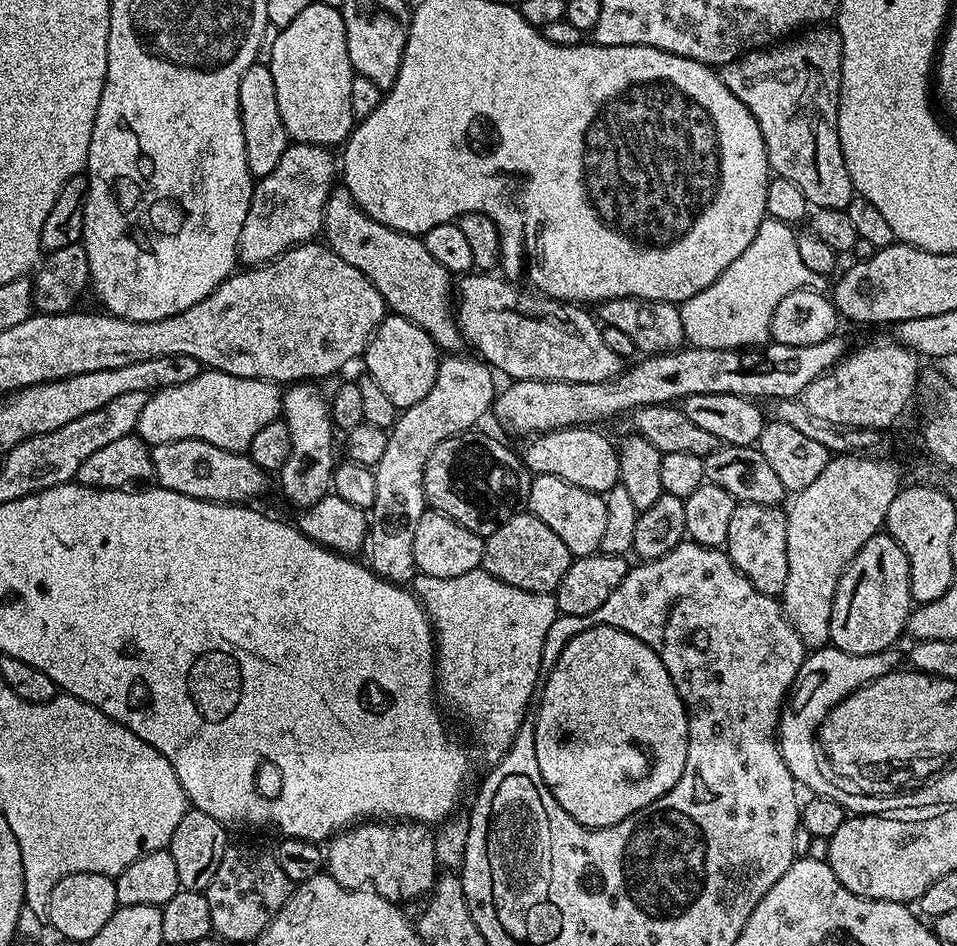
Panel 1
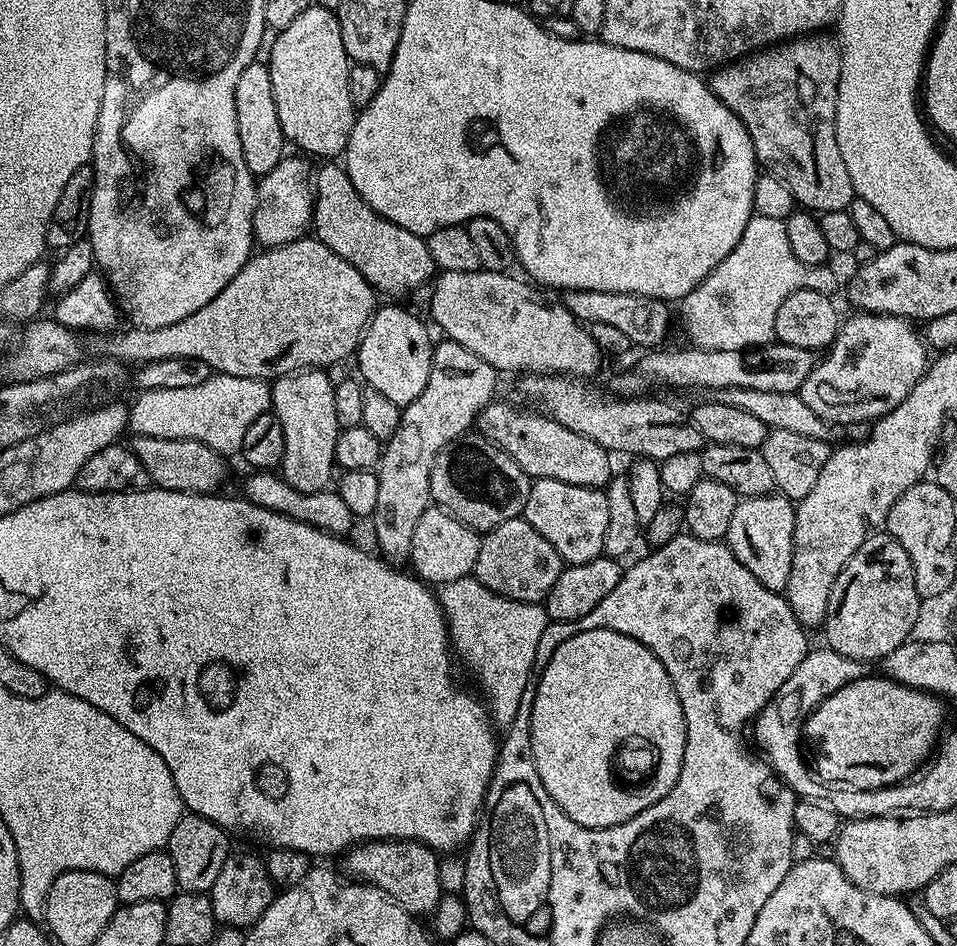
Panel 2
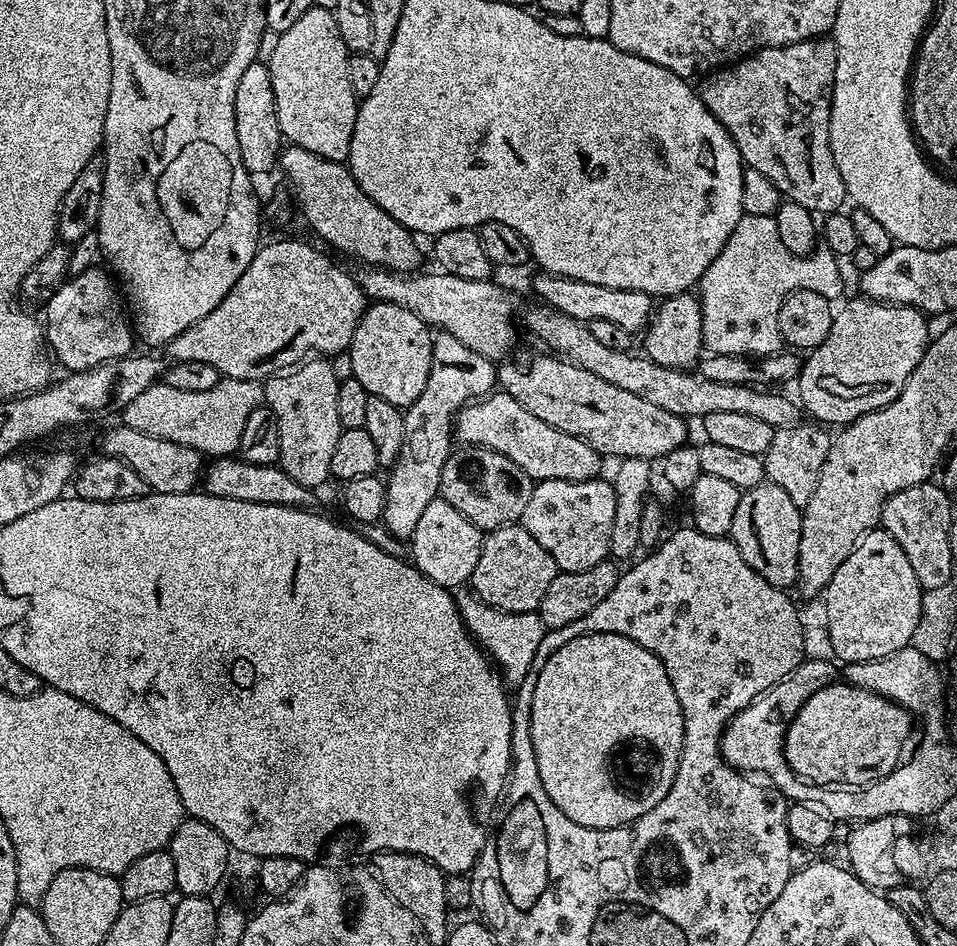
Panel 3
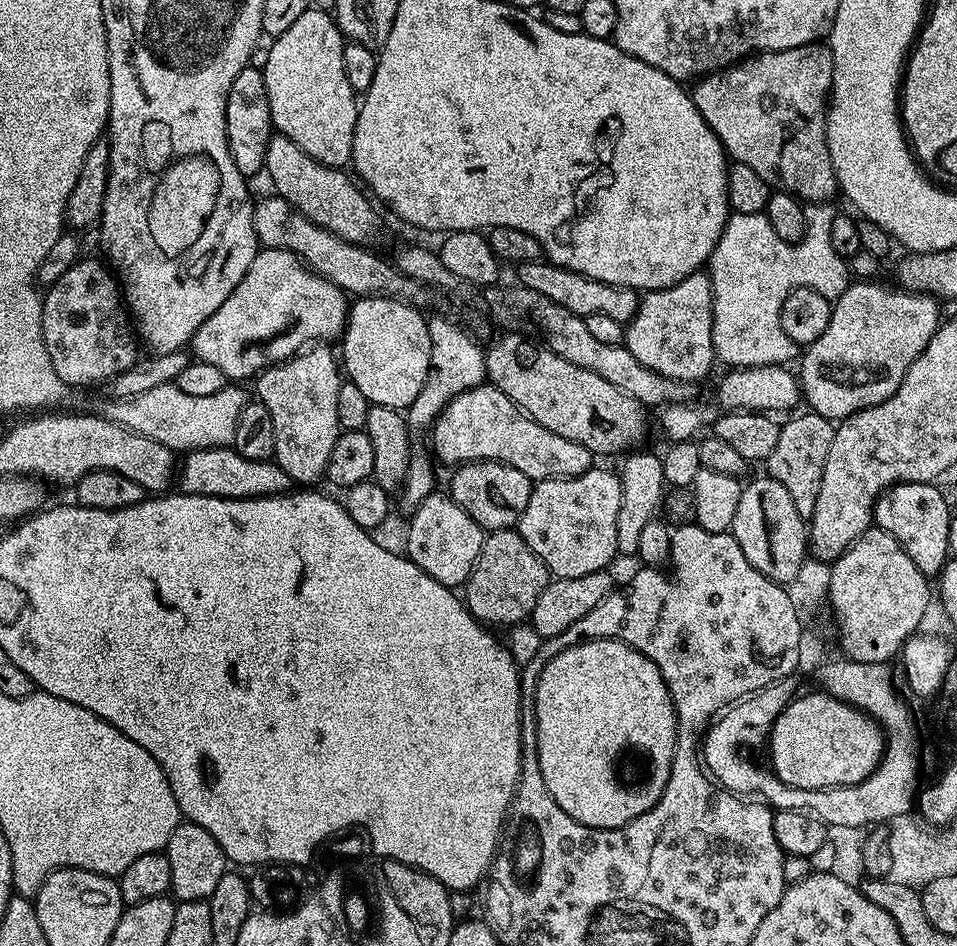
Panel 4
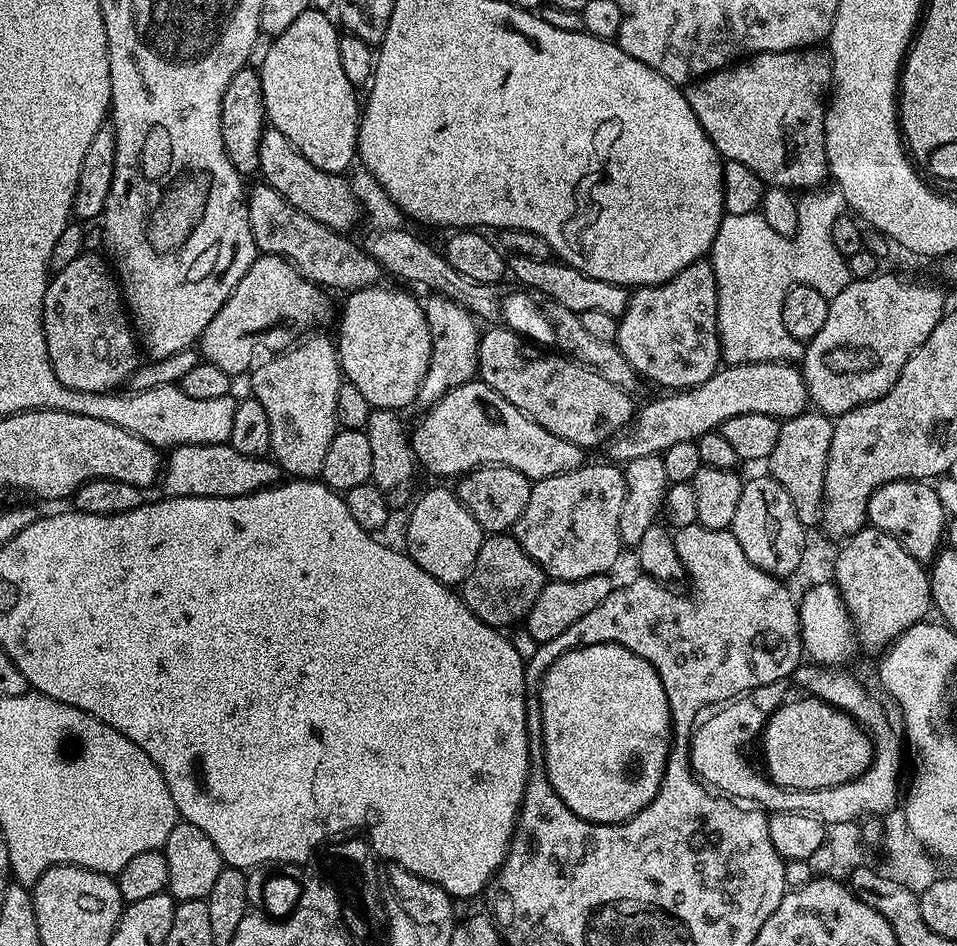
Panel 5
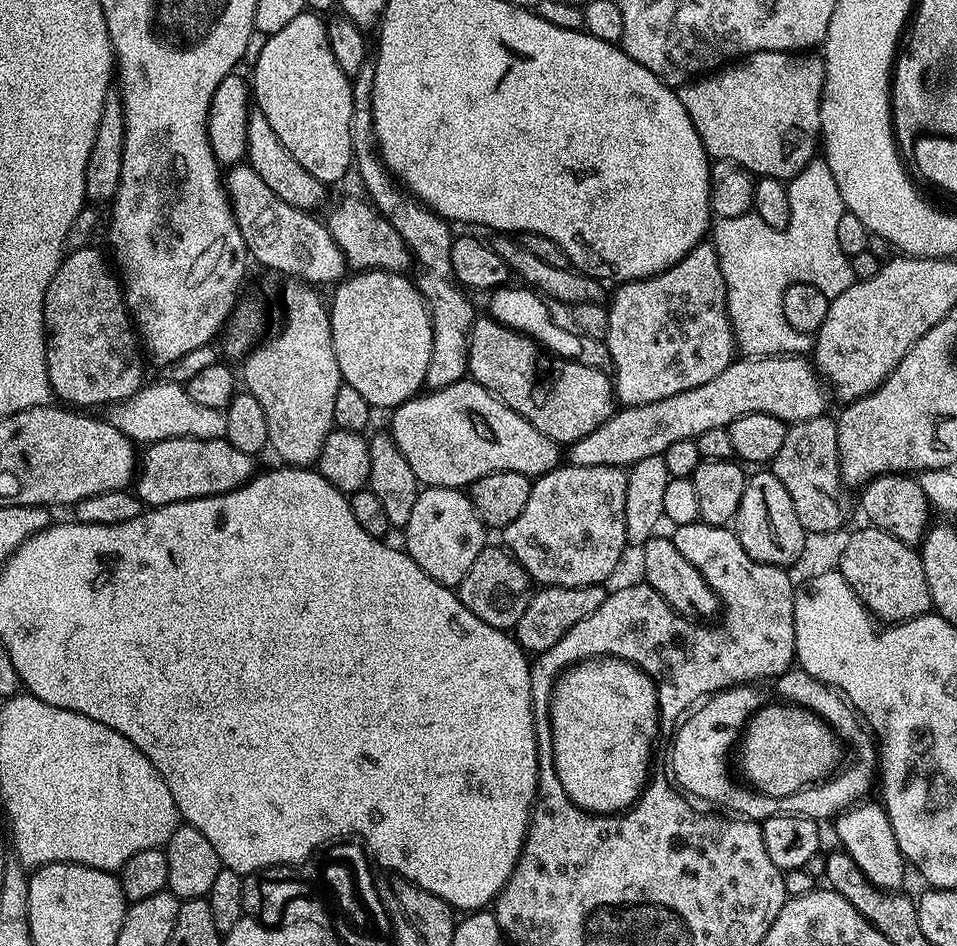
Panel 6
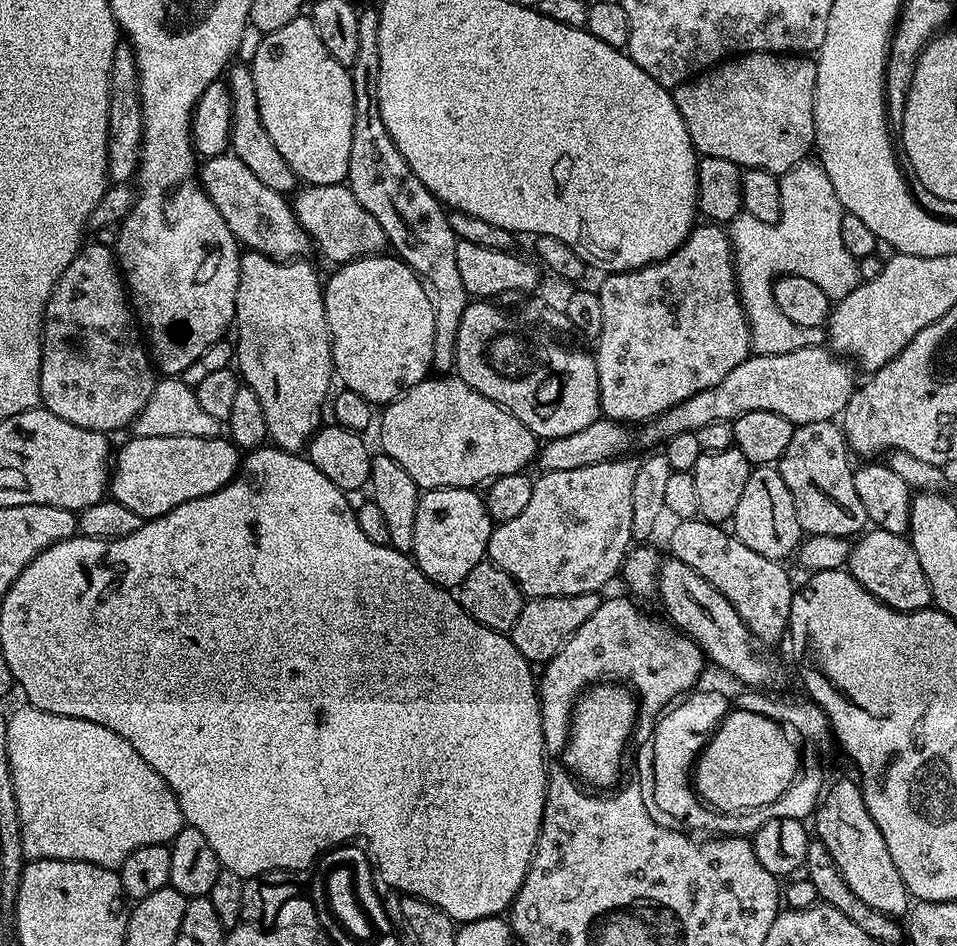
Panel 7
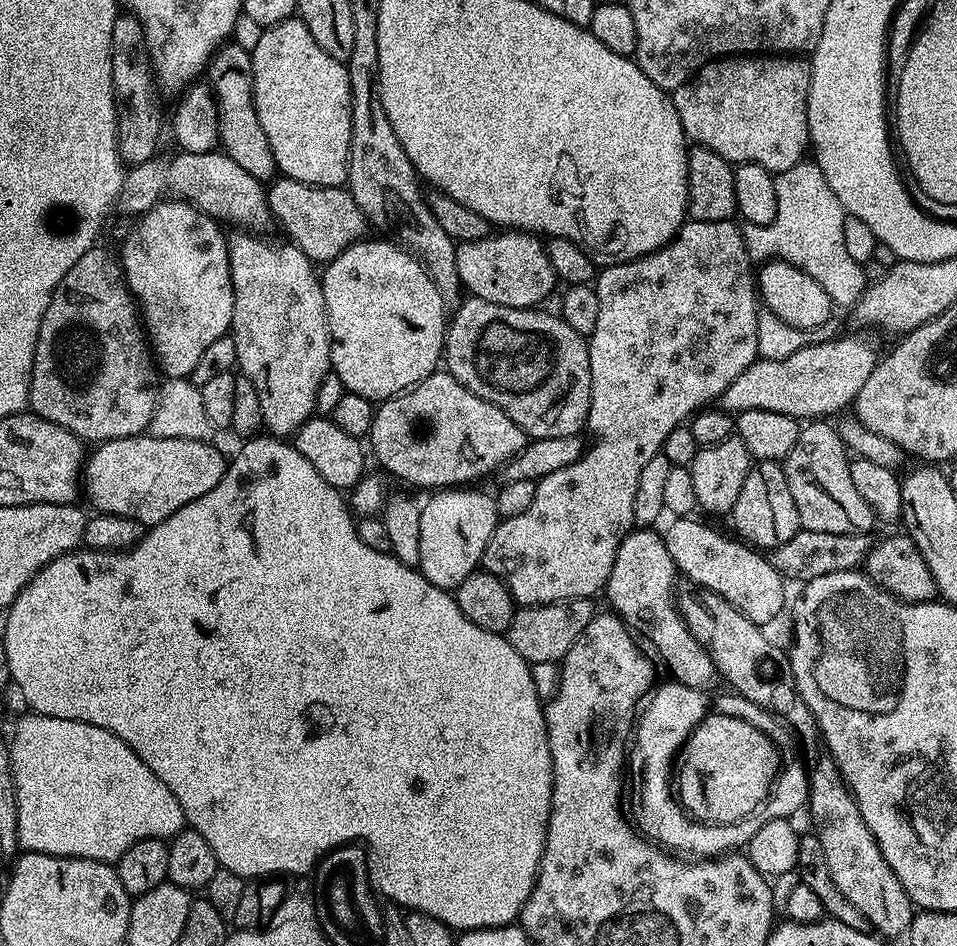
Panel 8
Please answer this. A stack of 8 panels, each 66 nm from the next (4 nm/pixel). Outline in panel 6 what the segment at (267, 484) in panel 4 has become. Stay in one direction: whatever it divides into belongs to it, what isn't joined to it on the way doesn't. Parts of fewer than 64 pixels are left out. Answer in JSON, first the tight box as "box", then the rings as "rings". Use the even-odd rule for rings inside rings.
{"box":[134,438,254,508],"rings":[[[170,438],[149,444],[138,460],[134,477],[134,493],[141,505],[161,508],[183,500],[197,500],[233,492],[254,475],[253,457],[234,450],[226,439],[199,440],[198,438]]]}

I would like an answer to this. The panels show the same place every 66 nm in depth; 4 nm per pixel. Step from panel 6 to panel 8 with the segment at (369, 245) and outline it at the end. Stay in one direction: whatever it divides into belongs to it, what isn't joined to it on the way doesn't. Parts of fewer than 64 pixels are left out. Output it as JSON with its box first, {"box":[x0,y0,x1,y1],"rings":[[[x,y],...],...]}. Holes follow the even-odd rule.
{"box":[267,176,368,263],"rings":[[[280,176],[269,185],[267,193],[273,219],[313,263],[332,261],[342,250],[361,239],[368,228],[364,212],[345,187],[314,187]]]}

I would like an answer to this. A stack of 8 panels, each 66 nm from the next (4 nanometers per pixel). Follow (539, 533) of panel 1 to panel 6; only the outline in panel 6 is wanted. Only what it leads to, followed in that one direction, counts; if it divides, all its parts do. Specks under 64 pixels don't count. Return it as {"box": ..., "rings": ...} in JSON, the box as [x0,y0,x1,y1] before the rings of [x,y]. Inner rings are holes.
{"box":[458,546,534,630],"rings":[[[485,546],[474,558],[474,566],[462,578],[458,586],[458,595],[461,602],[486,626],[494,626],[505,630],[515,629],[518,618],[526,614],[526,606],[532,600],[534,581],[526,574],[526,570],[513,558],[512,553],[503,547]]]}

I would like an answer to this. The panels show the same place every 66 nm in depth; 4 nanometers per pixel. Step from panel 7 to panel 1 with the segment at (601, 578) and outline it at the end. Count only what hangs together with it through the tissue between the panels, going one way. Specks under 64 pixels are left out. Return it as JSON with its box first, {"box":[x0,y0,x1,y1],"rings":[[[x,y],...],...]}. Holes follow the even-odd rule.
{"box":[527,474,606,557],"rings":[[[554,474],[533,475],[532,485],[528,488],[527,511],[537,516],[562,542],[573,557],[591,556],[600,551],[602,533],[606,526],[606,502],[599,492],[582,490],[582,486],[574,486]]]}

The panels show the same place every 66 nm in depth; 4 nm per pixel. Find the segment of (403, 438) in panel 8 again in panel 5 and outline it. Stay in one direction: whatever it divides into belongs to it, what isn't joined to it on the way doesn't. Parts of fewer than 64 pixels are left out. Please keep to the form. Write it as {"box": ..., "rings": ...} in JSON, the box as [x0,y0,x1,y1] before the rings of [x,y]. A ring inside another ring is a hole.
{"box":[410,378,586,482],"rings":[[[477,378],[450,390],[442,399],[433,404],[423,413],[424,417],[413,427],[410,432],[412,453],[416,456],[417,465],[436,476],[452,476],[459,478],[466,472],[473,472],[481,464],[501,464],[507,468],[518,470],[526,474],[526,478],[533,482],[554,478],[558,474],[566,474],[584,467],[586,463],[585,449],[579,448],[574,442],[566,442],[566,438],[558,438],[558,434],[550,434],[538,422],[534,422],[518,406],[506,402],[502,394],[495,392],[484,381]]]}

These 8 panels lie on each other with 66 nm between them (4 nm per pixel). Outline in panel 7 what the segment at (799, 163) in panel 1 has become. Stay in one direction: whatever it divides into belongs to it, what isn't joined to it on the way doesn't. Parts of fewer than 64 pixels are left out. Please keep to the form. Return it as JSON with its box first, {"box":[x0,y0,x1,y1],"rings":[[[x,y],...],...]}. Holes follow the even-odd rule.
{"box":[671,52,816,178],"rings":[[[750,52],[729,58],[671,89],[678,114],[686,122],[690,142],[700,156],[726,158],[742,170],[757,168],[773,172],[778,178],[798,162],[809,159],[816,143],[814,94],[816,62],[808,54]]]}

